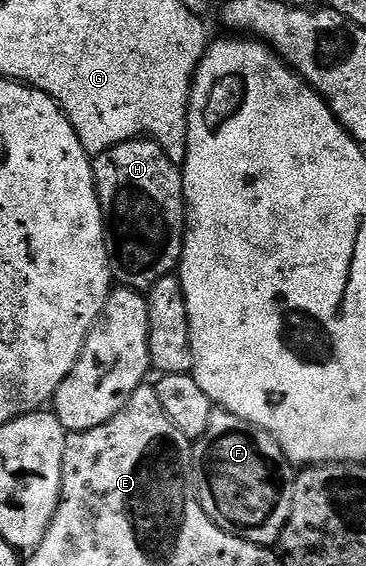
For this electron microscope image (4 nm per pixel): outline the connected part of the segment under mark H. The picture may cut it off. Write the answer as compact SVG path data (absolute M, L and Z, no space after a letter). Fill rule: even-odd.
M149 137L118 143L104 153L93 156L92 162L94 184L102 206L102 217L106 220L110 274L121 286L148 289L161 275L171 274L182 258L182 241L186 238L186 198L179 164L172 162L162 146Z

